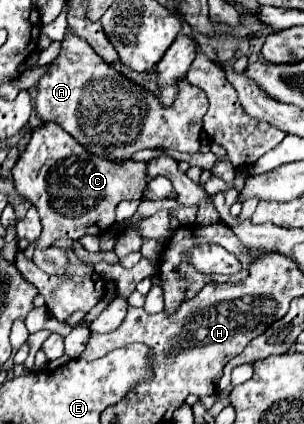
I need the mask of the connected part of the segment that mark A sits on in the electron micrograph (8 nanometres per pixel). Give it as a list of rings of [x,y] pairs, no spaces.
[[[74,33],[64,35],[60,55],[40,77],[36,89],[36,117],[42,123],[58,123],[90,153],[114,161],[128,161],[132,153],[156,145],[190,155],[200,149],[202,117],[208,111],[208,97],[202,89],[182,81],[174,105],[162,109],[156,95],[106,65],[94,49]]]

